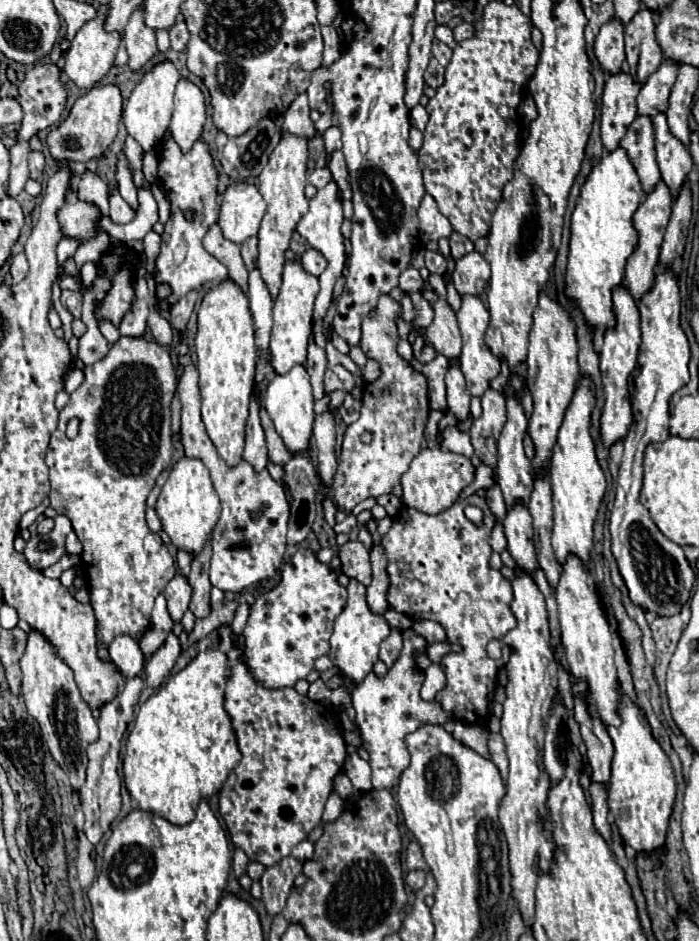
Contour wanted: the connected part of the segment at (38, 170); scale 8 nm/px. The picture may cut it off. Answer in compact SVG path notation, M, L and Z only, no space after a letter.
M30 152L30 178L42 180L42 170L44 170L44 154L42 152Z

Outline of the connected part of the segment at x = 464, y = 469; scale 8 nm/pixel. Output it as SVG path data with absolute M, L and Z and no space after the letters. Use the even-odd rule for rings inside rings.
M424 448L416 454L416 458L410 462L408 472L402 476L402 488L404 496L402 502L408 508L414 508L424 514L440 514L446 508L450 508L460 492L474 480L474 466L470 458L462 454L452 454L444 452L440 448Z

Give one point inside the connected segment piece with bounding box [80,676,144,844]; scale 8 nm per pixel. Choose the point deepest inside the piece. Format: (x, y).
(100, 795)

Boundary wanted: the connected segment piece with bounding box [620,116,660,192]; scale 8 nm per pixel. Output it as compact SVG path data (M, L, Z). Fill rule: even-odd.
M636 116L636 120L626 130L620 146L628 150L628 156L640 176L644 192L650 192L660 180L660 170L654 152L654 128L650 116Z

